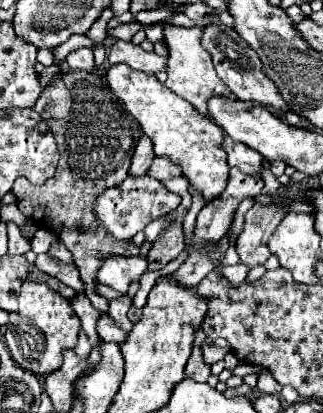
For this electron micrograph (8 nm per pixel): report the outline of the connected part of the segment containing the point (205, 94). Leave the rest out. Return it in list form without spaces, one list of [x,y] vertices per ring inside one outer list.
[[[163,20],[163,40],[169,48],[169,78],[165,82],[165,86],[169,90],[173,90],[175,94],[179,94],[181,98],[185,98],[187,102],[191,102],[201,114],[207,114],[207,100],[213,96],[225,96],[231,100],[237,100],[233,96],[233,92],[229,92],[229,88],[223,84],[223,80],[217,76],[213,62],[211,62],[211,54],[201,46],[201,26],[193,26],[193,28],[181,28],[175,26],[167,20]]]

